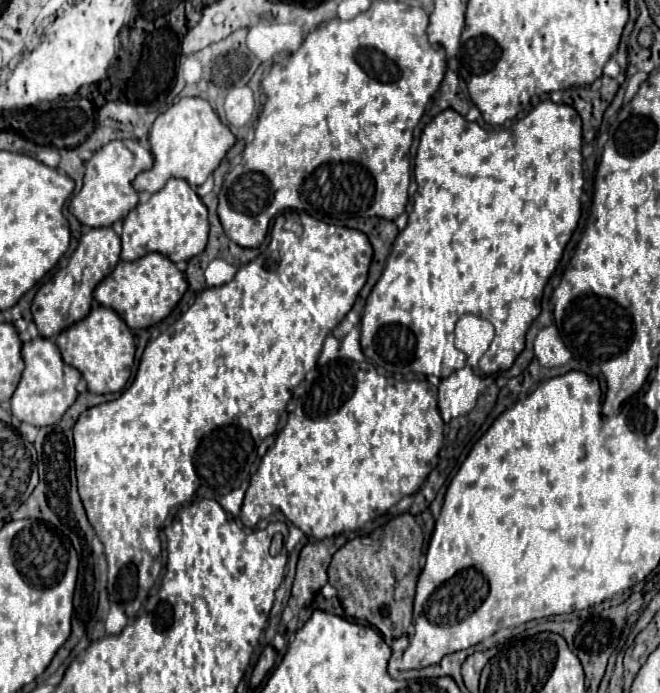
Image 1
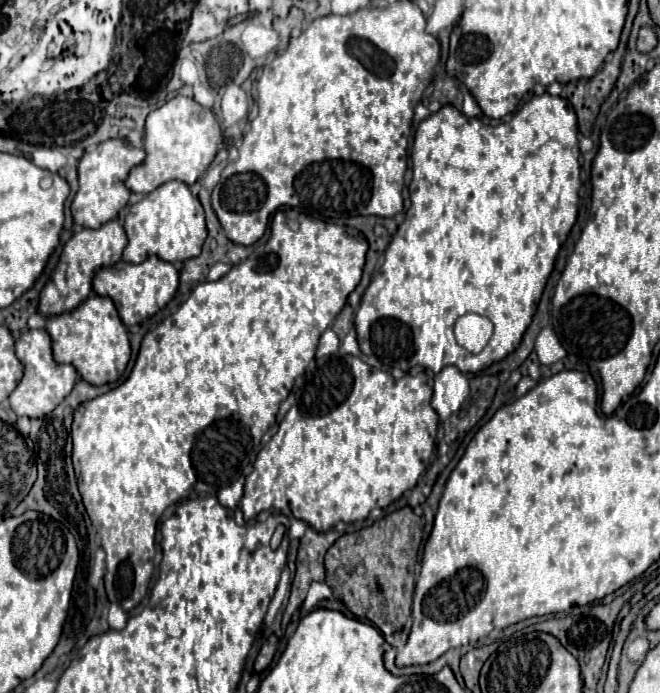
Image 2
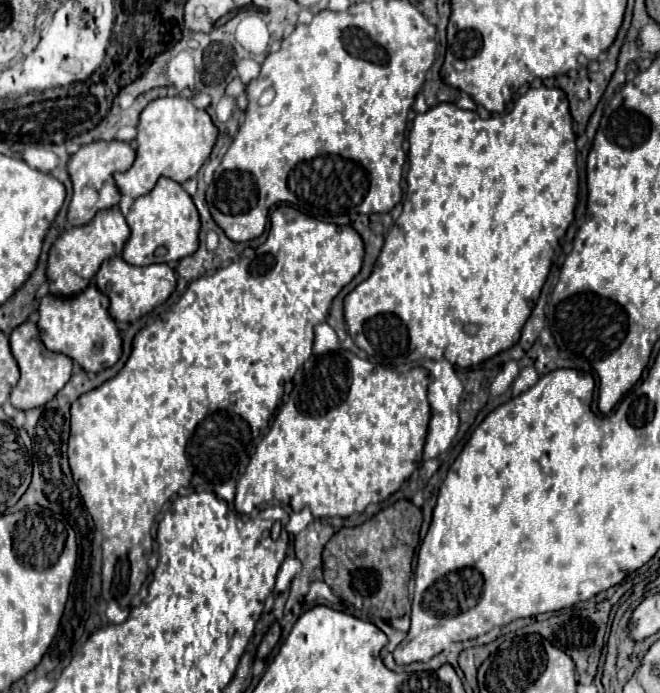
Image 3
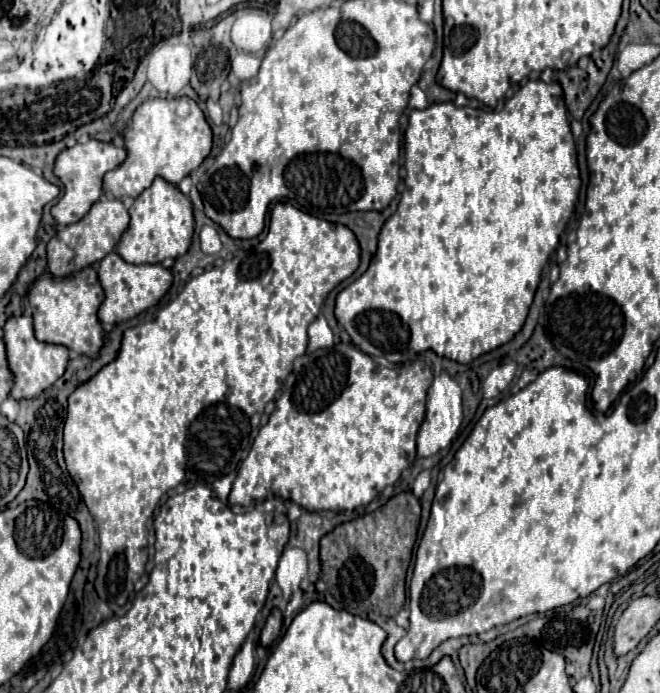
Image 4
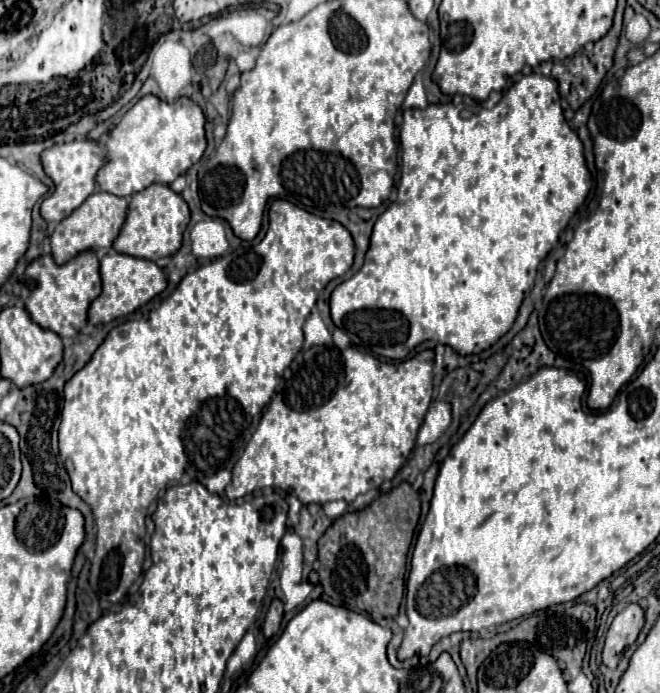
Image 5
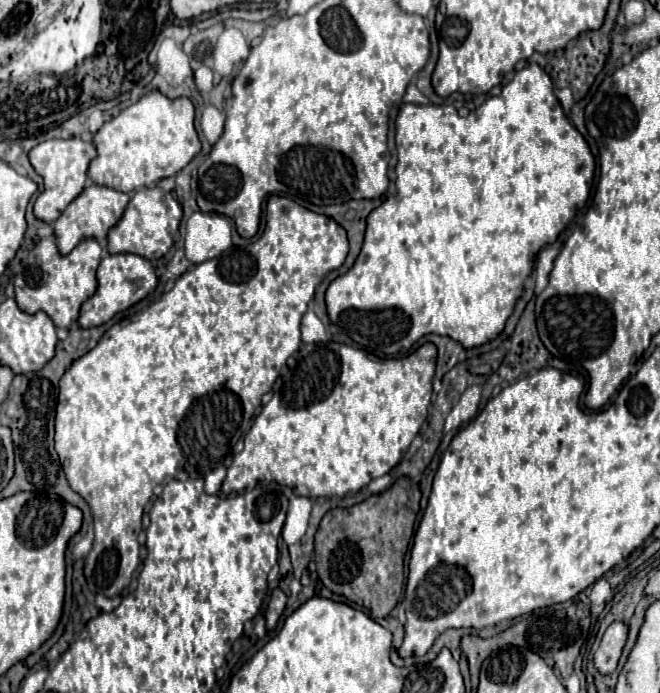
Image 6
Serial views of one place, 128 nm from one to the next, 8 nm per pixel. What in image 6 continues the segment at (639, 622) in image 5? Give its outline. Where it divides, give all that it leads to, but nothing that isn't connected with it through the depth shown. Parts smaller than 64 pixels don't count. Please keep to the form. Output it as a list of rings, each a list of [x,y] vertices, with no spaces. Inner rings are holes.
[[[616,620],[608,626],[600,648],[594,654],[594,666],[602,672],[602,674],[610,674],[616,670],[618,660],[622,656],[622,648],[626,644],[628,638],[628,624],[622,620]]]

